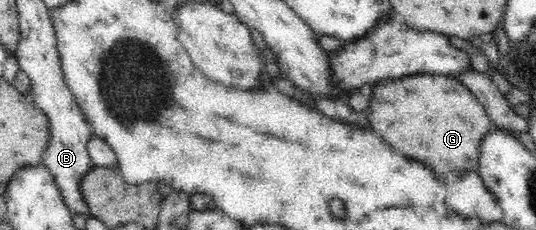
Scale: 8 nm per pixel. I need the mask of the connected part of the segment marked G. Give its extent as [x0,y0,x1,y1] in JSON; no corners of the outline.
[368,74,495,178]

